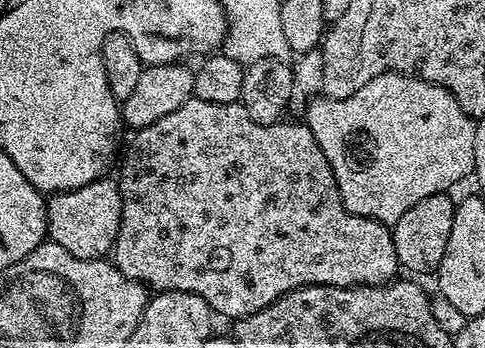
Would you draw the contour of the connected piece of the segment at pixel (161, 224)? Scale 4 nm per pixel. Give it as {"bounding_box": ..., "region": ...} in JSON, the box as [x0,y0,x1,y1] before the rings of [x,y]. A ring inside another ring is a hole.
{"bounding_box":[114,97,401,319],"region":[[[192,97],[178,111],[170,111],[158,123],[150,127],[137,129],[131,134],[132,142],[124,153],[124,162],[120,165],[120,198],[122,199],[122,219],[114,246],[114,264],[120,268],[122,275],[140,281],[149,290],[157,293],[166,291],[190,291],[202,295],[213,314],[231,319],[249,317],[274,303],[282,295],[307,285],[329,285],[330,287],[350,287],[355,285],[386,285],[397,280],[401,272],[400,260],[394,251],[394,239],[391,228],[369,217],[354,215],[340,201],[340,192],[334,179],[334,171],[322,155],[322,147],[314,139],[307,123],[300,125],[263,125],[254,123],[243,103],[227,105],[226,103],[206,103]]]}

